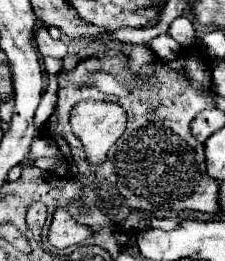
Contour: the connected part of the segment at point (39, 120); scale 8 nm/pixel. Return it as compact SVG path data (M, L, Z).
M50 75L50 83L46 93L42 95L42 101L36 109L36 131L42 129L42 125L48 121L48 117L52 115L54 107L56 107L56 99L58 99L58 77Z

